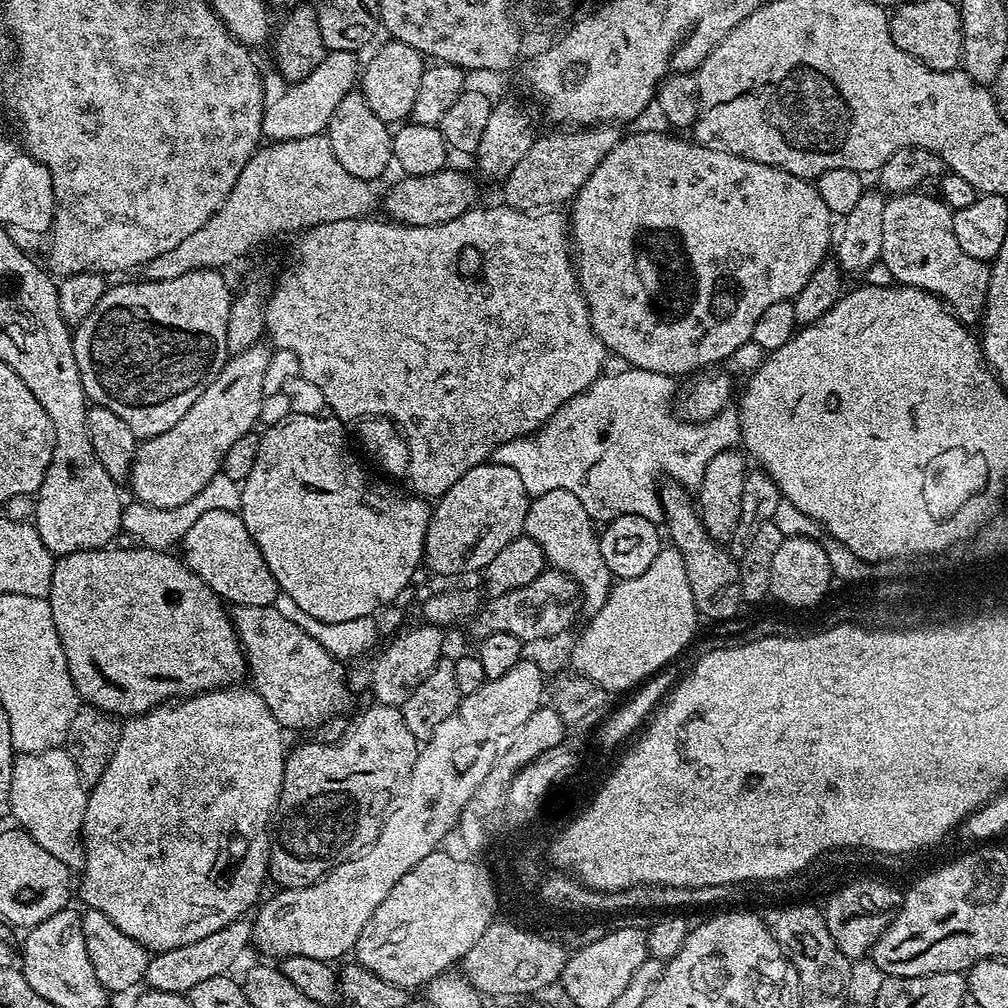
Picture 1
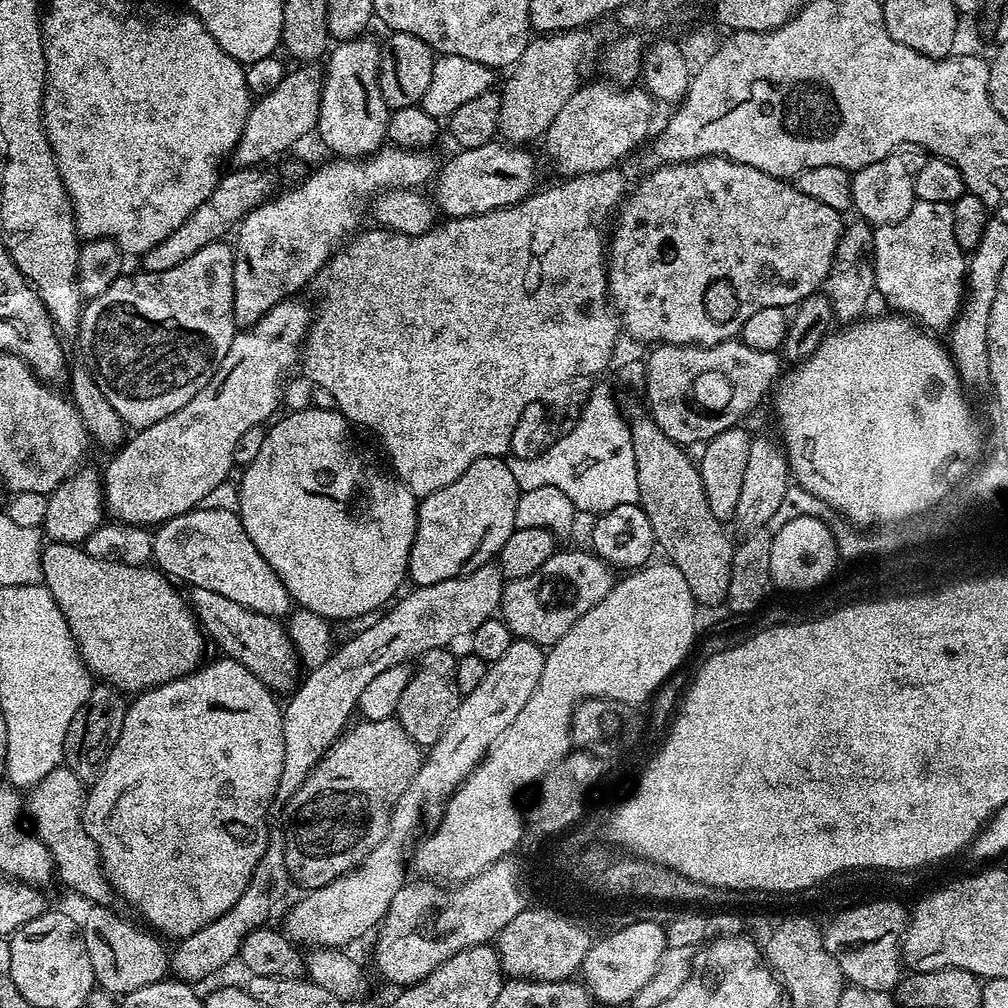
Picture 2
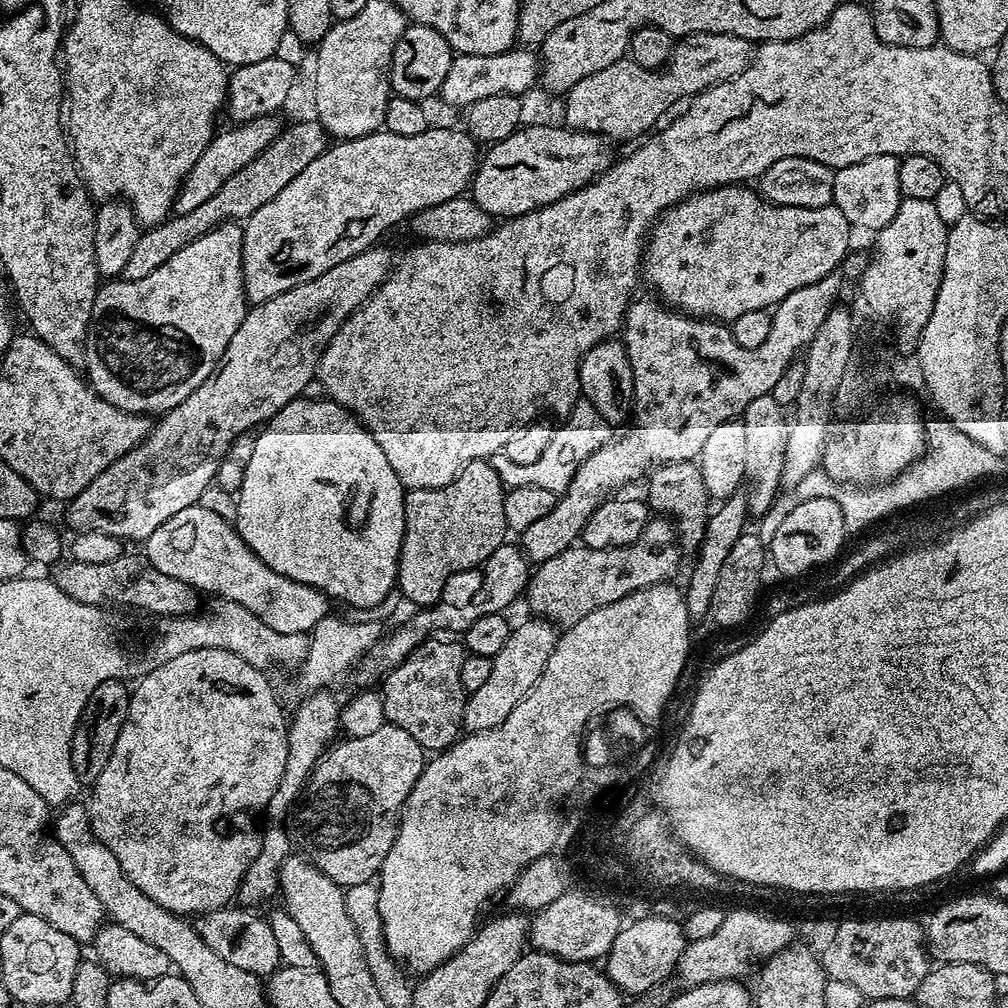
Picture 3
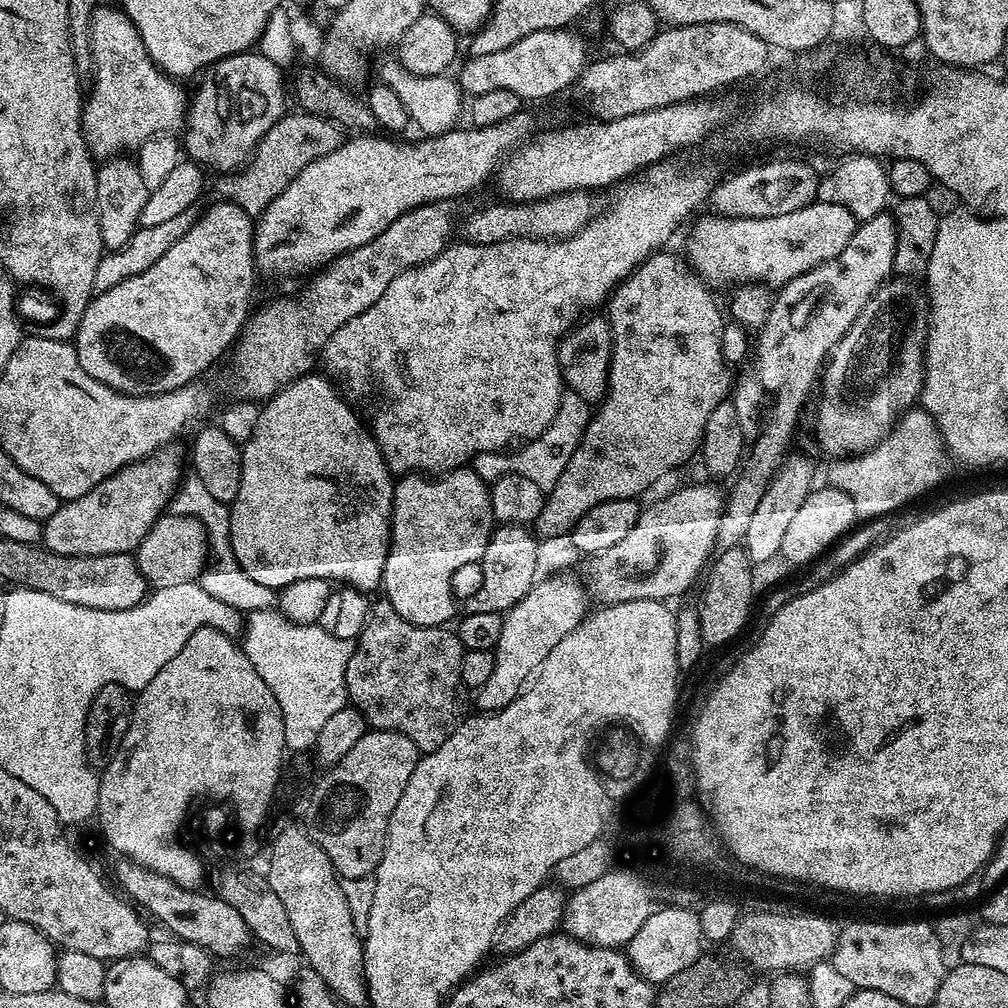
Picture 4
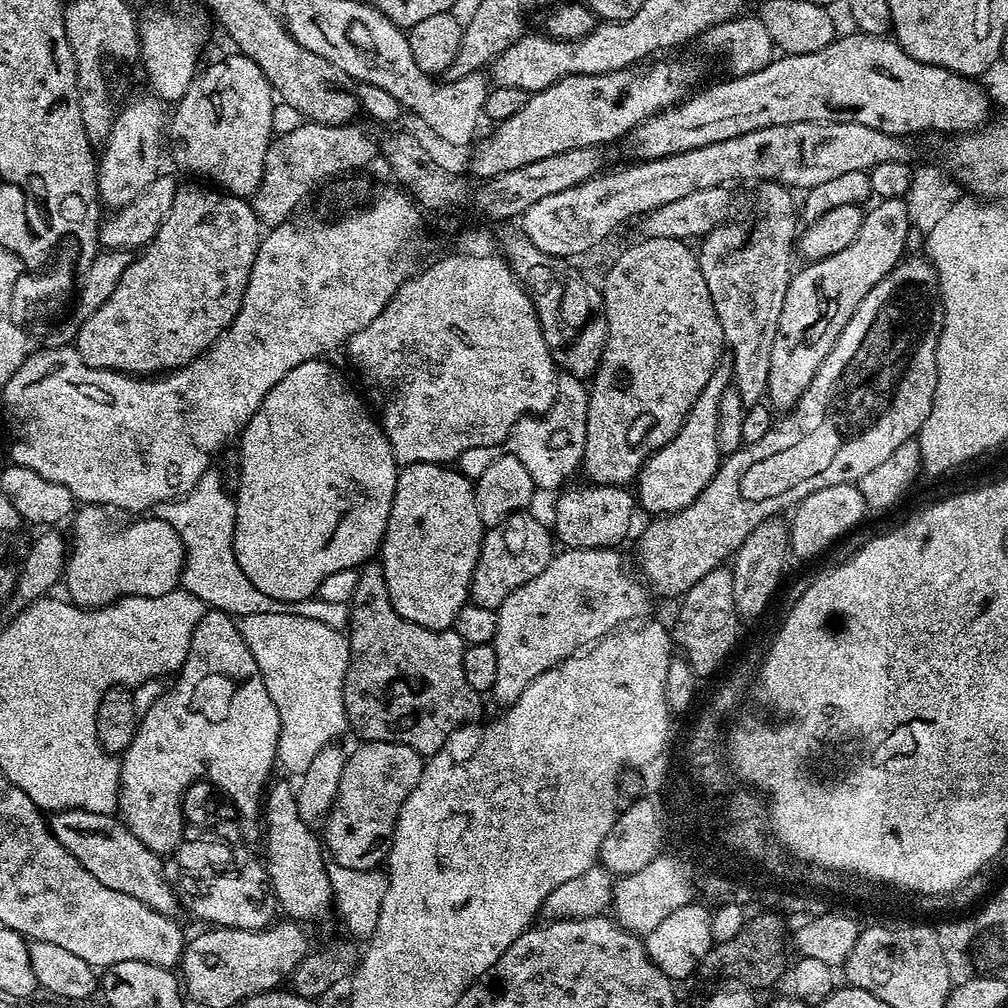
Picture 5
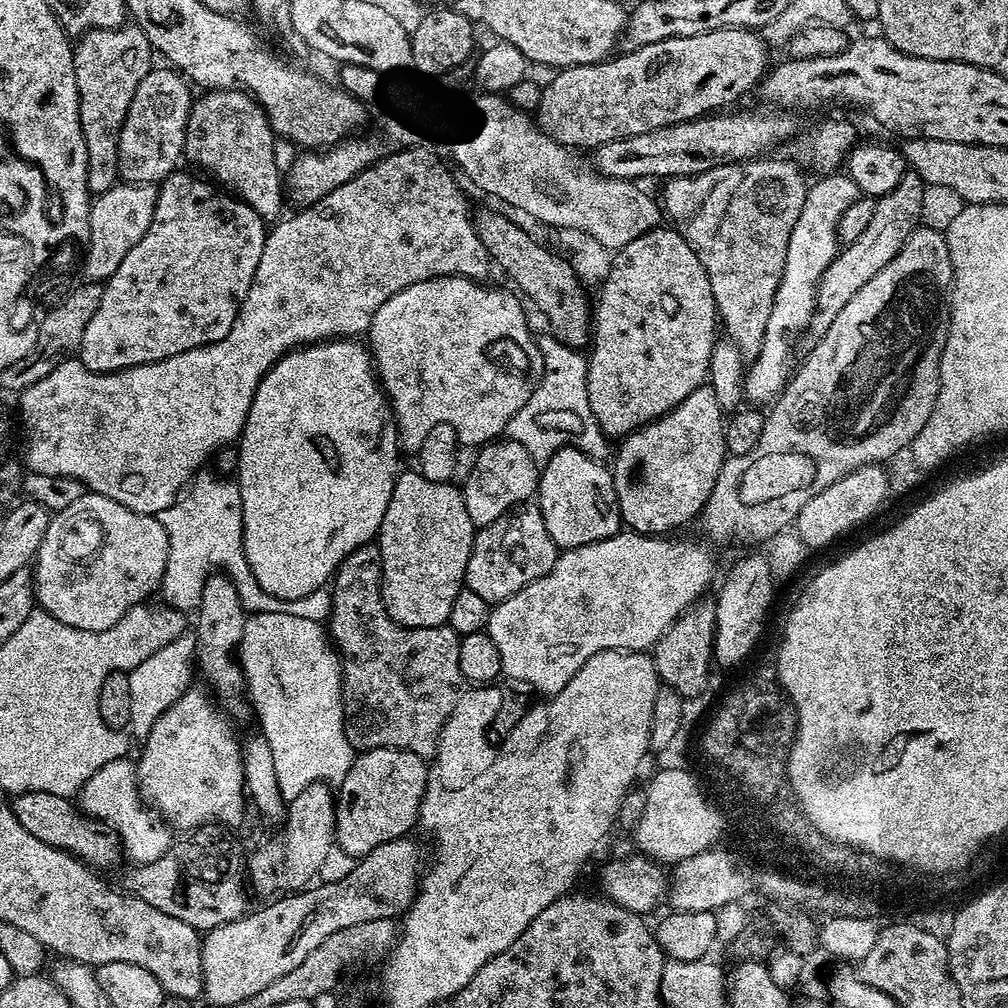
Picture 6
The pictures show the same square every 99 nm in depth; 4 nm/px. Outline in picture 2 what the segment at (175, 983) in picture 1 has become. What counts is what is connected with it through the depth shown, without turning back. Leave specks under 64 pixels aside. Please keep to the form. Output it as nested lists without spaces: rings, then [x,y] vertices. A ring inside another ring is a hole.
[[[273,831],[262,858],[258,858],[258,866],[254,866],[254,874],[250,874],[246,890],[242,890],[242,898],[238,898],[238,902],[234,902],[234,906],[226,910],[226,914],[214,918],[214,922],[202,926],[202,930],[183,937],[177,943],[180,945],[171,949],[170,968],[179,979],[197,982],[196,980],[204,980],[207,976],[214,975],[219,968],[226,967],[231,960],[235,961],[239,957],[246,934],[265,927],[271,921],[268,919],[271,918],[276,903],[287,894],[288,886],[290,887],[285,847],[285,833]]]

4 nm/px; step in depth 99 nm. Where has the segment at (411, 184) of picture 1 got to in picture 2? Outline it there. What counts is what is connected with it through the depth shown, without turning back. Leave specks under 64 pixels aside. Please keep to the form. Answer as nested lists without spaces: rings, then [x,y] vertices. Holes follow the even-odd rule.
[[[493,142],[486,146],[474,146],[457,151],[457,156],[452,156],[448,161],[443,161],[435,177],[436,196],[434,203],[445,217],[459,218],[462,216],[481,216],[499,208],[508,208],[520,200],[531,196],[536,184],[536,160],[528,153],[529,149],[507,142]]]

